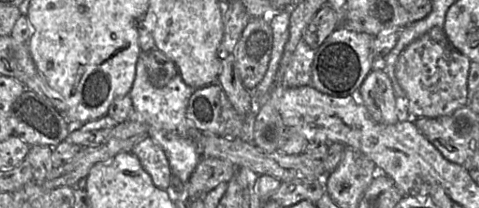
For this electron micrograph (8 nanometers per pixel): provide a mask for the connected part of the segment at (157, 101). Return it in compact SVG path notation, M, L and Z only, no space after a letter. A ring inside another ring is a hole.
M141 52L137 61L135 79L129 92L133 113L128 119L144 121L148 125L149 137L163 149L172 175L186 184L202 158L197 146L197 138L201 131L186 116L189 99L195 89L187 85L180 74L174 76L166 86L154 87L149 81L146 70L148 53Z

